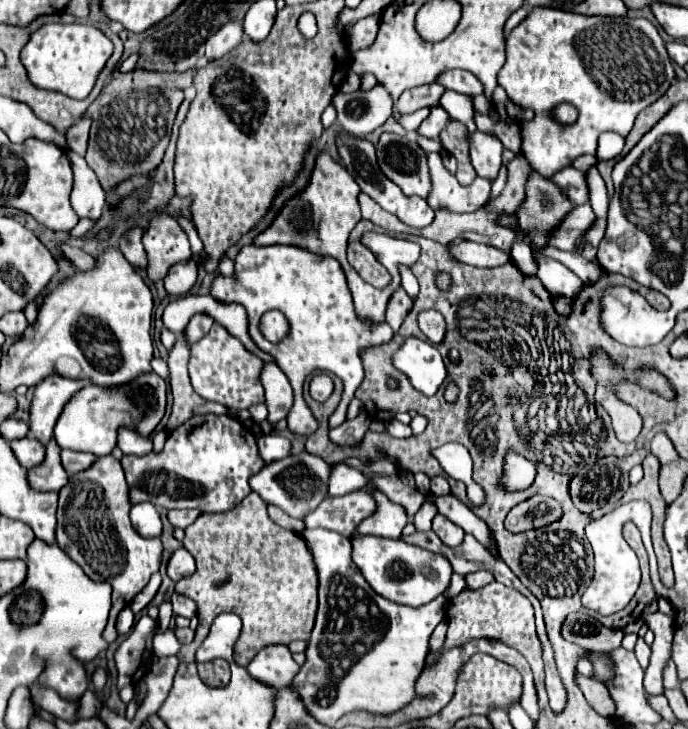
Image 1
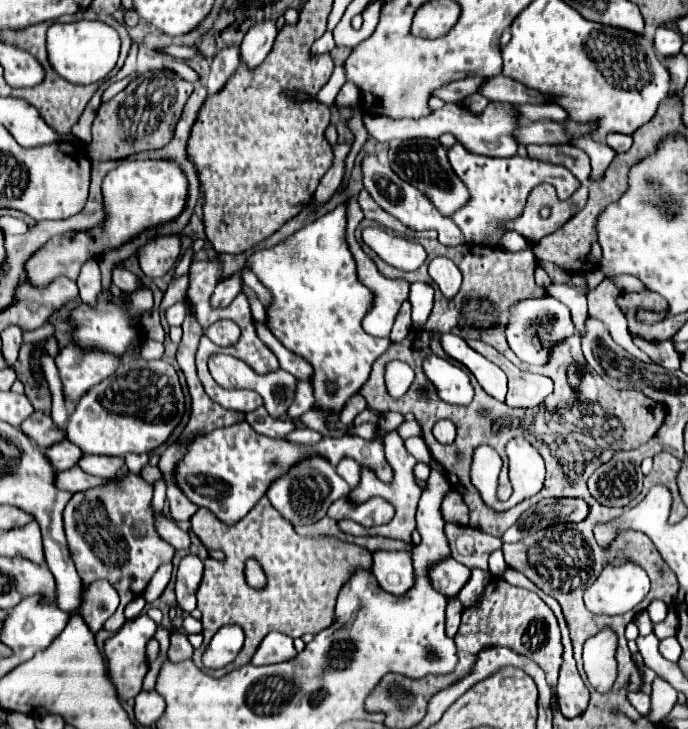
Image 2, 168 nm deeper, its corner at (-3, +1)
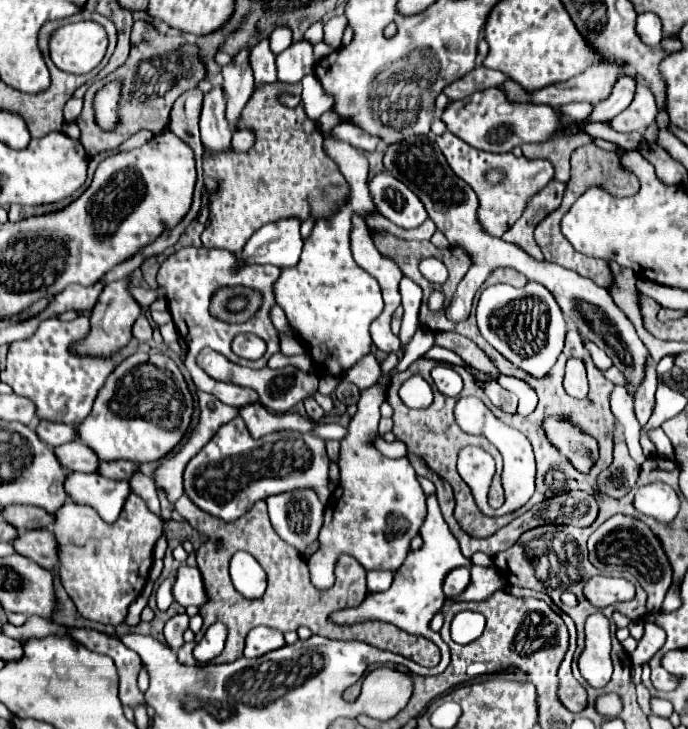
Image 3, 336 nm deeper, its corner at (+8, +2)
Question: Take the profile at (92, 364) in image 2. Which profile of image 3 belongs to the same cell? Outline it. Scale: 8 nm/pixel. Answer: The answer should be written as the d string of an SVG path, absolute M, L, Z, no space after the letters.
M129 278L105 284L105 290L101 292L101 298L97 300L97 306L93 308L91 316L91 332L85 342L79 342L75 350L85 350L85 354L115 354L121 346L125 346L131 340L131 326L137 320L141 308L135 302L135 298L129 292Z

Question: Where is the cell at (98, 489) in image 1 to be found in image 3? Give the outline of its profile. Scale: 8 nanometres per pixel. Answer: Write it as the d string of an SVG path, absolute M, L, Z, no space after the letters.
M137 494L129 496L125 510L115 524L103 522L93 508L77 502L65 502L65 506L57 510L55 534L61 546L59 574L83 618L105 626L125 622L129 604L141 596L143 586L149 580L153 546L161 536L161 528L163 520L153 514Z

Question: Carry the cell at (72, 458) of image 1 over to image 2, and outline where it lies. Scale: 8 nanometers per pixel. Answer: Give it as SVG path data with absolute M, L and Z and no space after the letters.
M82 455L78 461L78 467L84 473L98 475L98 477L116 477L116 473L122 469L124 459L120 457L104 457L104 455Z

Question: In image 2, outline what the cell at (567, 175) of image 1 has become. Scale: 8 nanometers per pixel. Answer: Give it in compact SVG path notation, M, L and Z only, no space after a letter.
M456 143L452 149L448 149L448 161L450 161L454 173L460 177L460 181L466 185L466 189L470 193L468 203L450 215L450 219L460 227L460 231L464 233L468 243L484 243L484 241L498 243L504 233L498 227L498 223L520 215L528 193L538 183L554 185L560 199L568 199L576 189L580 189L580 181L566 167L534 161L528 157L524 159L520 155L514 155L508 159L492 159L492 157L472 155L472 153L464 151L464 147L460 143Z

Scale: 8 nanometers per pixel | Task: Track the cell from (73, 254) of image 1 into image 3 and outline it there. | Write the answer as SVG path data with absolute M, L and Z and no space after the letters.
M131 286L131 290L133 290L133 296L137 298L137 302L141 306L149 306L159 298L157 290L143 290L143 288L137 288L137 286Z

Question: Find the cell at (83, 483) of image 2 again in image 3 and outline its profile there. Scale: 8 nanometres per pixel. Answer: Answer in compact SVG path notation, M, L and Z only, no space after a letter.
M71 472L65 480L65 490L69 490L69 498L77 504L87 504L99 512L99 516L113 524L123 510L131 486L129 482L109 480L101 474L77 474Z

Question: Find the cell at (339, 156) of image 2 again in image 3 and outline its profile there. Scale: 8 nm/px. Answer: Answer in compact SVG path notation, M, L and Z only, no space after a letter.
M297 218L265 224L249 238L245 250L241 252L241 260L273 264L277 268L295 266L303 248L299 226L301 222L297 222Z

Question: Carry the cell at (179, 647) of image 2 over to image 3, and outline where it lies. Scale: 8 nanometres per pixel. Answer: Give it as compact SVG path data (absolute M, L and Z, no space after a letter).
M187 612L177 614L167 620L165 624L165 640L171 650L179 650L183 646L183 632L189 628L189 616Z

